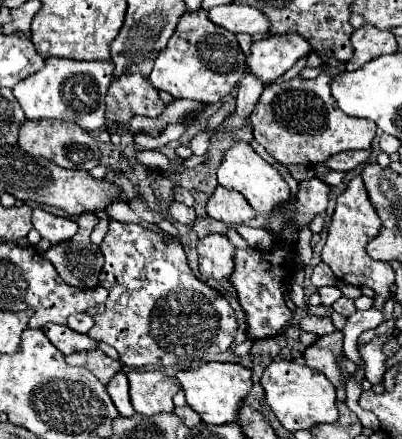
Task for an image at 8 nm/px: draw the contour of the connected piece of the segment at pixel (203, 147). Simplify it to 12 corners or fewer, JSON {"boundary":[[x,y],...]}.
{"boundary":[[202,129],[190,141],[194,155],[204,156],[214,130]]}

